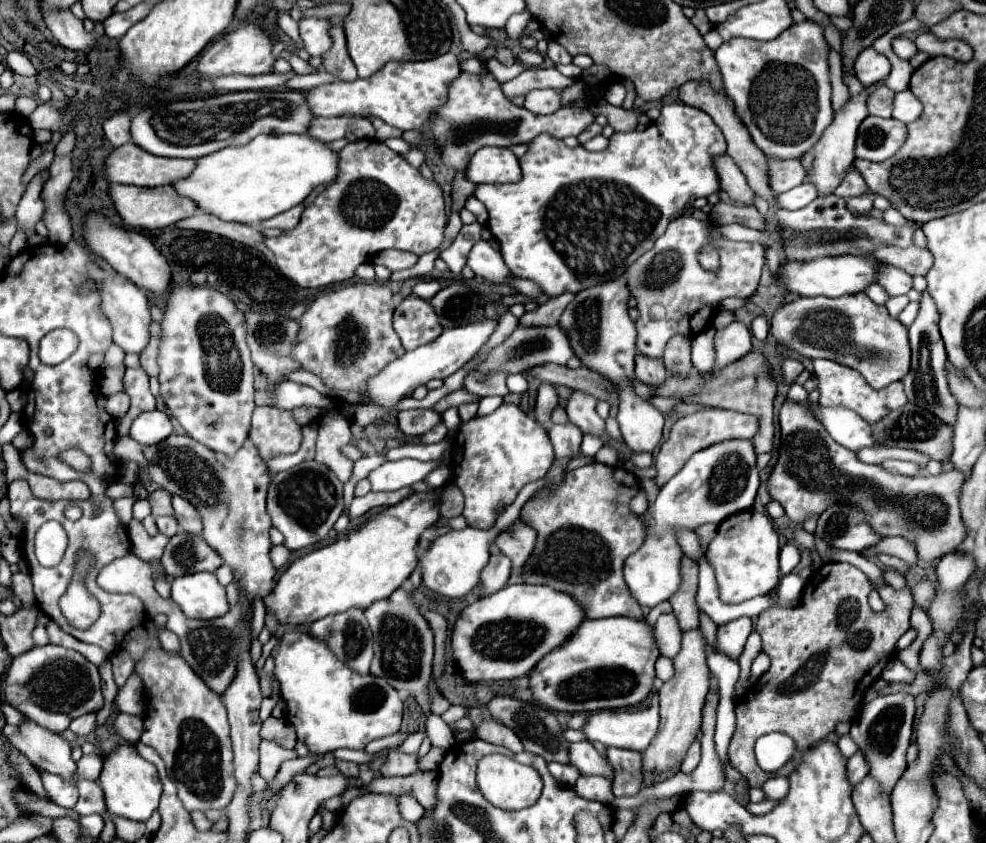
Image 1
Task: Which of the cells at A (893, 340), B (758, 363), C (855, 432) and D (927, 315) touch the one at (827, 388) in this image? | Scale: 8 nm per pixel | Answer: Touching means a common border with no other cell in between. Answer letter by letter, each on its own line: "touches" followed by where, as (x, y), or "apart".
A: touches (859, 372)
B: apart
C: touches (847, 408)
D: touches (904, 391)

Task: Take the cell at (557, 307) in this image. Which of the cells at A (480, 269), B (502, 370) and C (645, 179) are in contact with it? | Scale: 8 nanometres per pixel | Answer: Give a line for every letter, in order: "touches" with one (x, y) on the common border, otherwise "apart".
A: apart
B: touches (537, 326)
C: touches (563, 293)

